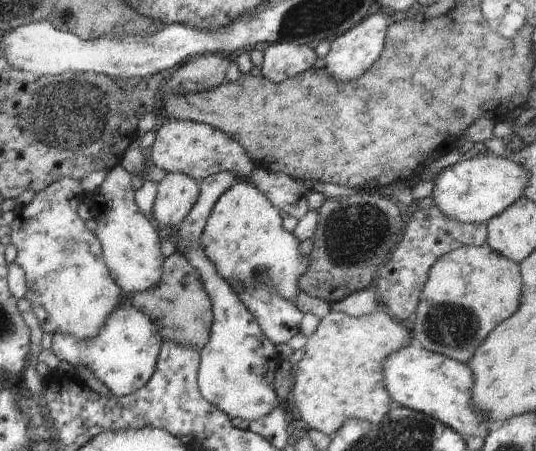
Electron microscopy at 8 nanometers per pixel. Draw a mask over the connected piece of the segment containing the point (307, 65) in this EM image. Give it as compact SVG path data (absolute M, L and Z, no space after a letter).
M277 42L263 49L261 75L276 84L312 69L317 59L314 45Z

